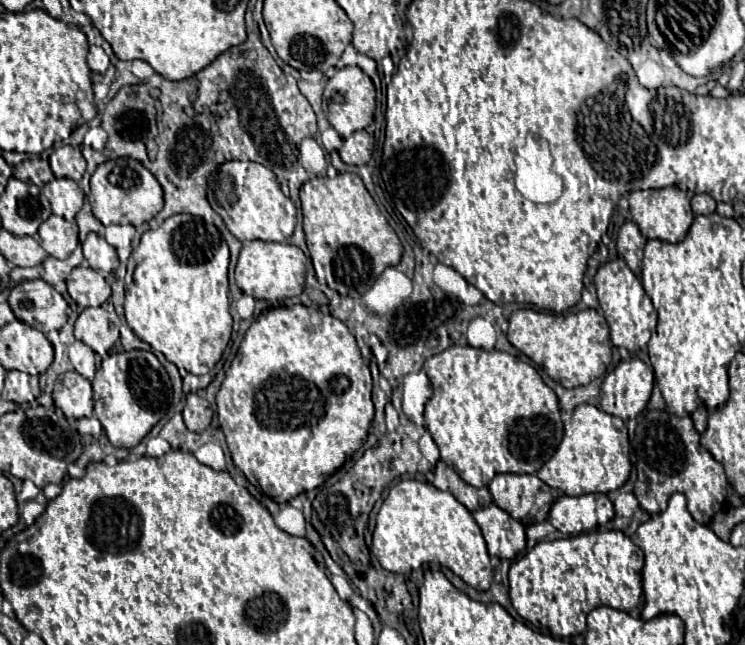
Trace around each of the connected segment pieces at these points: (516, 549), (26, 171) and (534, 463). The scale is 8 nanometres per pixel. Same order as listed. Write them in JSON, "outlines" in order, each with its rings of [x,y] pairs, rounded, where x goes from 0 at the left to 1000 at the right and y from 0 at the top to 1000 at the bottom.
{"outlines":[[[[658,780],[642,792],[634,792],[634,802],[650,826],[658,860],[671,867],[690,867],[698,854],[706,851],[703,811],[687,805],[668,783]]],[[[56,240],[42,242],[30,250],[27,256],[21,256],[19,259],[19,274],[30,278],[30,281],[38,281],[38,284],[46,284],[51,290],[56,290],[59,284],[72,278],[64,248]]],[[[607,535],[569,563],[583,612],[572,625],[572,665],[583,678],[591,709],[634,755],[647,755],[668,733],[719,733],[754,684],[754,650],[746,609],[728,591],[722,575],[679,544],[650,544],[631,535]]]]}

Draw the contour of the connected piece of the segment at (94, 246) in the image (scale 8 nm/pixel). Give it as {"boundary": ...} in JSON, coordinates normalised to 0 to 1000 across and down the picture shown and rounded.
{"boundary":[[[118,361],[115,374],[110,377],[110,389],[118,411],[134,423],[148,423],[161,411],[156,386],[145,380],[142,371],[132,367],[129,361]]]}

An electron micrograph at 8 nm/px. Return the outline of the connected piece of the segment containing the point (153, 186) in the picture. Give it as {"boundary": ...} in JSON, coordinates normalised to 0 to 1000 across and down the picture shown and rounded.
{"boundary":[[[158,243],[148,247],[126,265],[121,278],[121,302],[118,312],[123,318],[123,330],[132,336],[137,349],[150,349],[150,346],[174,346],[180,352],[199,346],[204,336],[209,336],[220,315],[217,315],[217,290],[209,281],[209,274],[183,247],[174,243]]]}

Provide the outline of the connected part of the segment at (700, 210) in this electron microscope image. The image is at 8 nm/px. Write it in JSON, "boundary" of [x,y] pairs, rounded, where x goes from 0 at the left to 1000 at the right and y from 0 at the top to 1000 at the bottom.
{"boundary":[[[937,299],[929,305],[929,327],[934,333],[953,333],[961,327],[961,312],[948,299]]]}

